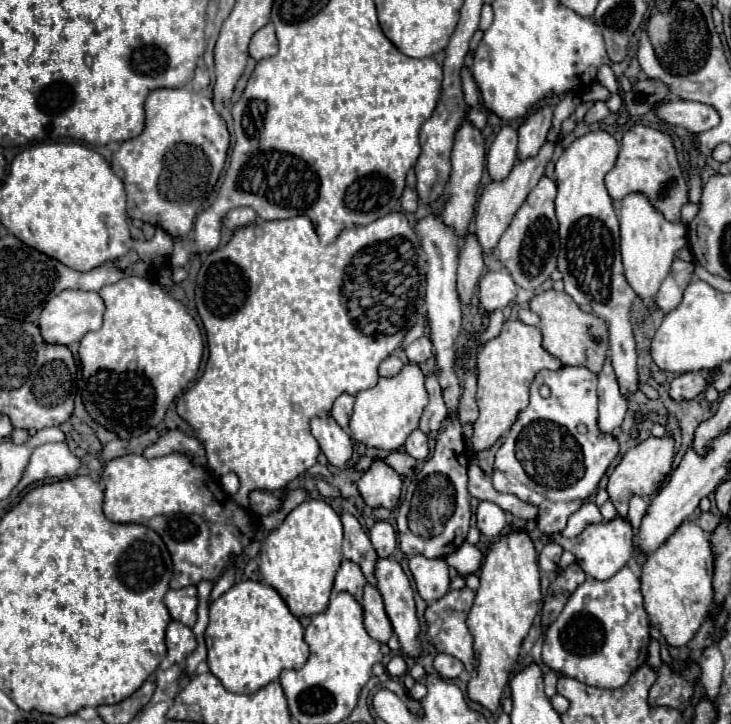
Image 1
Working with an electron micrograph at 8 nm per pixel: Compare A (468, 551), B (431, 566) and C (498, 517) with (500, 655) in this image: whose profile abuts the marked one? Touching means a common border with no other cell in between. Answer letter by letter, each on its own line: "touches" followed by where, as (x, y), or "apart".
A: touches (481, 562)
B: apart
C: touches (503, 533)

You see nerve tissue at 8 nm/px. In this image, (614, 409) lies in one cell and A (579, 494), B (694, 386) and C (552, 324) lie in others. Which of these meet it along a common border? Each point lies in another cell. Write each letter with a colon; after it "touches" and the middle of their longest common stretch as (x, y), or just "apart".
A: touches (597, 410)
B: apart
C: touches (602, 366)

